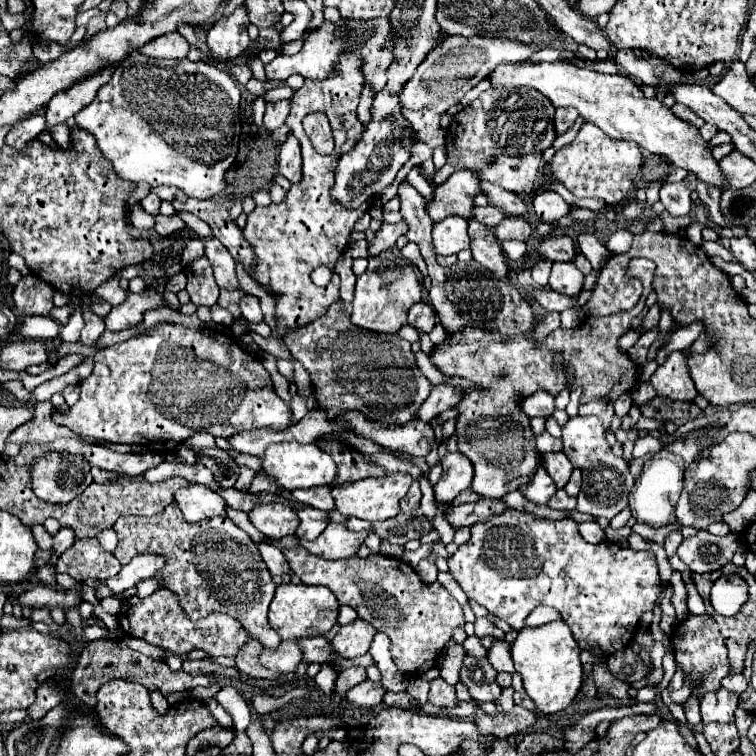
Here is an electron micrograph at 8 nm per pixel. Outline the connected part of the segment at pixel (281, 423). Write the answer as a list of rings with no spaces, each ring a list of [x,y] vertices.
[[[160,323],[144,333],[136,333],[124,343],[112,345],[94,355],[94,371],[80,383],[80,399],[66,413],[54,413],[58,425],[74,433],[90,435],[108,443],[142,445],[150,451],[174,451],[196,431],[206,431],[214,437],[232,437],[248,429],[288,429],[290,407],[276,395],[272,379],[258,357],[242,351],[236,337],[208,329],[190,331],[182,325]]]

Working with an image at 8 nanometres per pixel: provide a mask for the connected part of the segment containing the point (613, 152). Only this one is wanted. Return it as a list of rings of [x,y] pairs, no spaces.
[[[584,123],[576,139],[556,151],[550,161],[550,173],[576,197],[596,197],[608,205],[618,205],[628,195],[636,173],[642,165],[642,153],[636,143],[624,143],[620,139],[610,139],[592,123]]]

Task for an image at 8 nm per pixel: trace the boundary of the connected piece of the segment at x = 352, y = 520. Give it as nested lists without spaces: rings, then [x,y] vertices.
[[[348,517],[343,523],[344,526],[350,531],[372,531],[372,523],[366,520],[361,520],[355,517]]]

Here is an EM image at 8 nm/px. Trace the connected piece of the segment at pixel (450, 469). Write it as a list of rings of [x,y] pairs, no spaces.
[[[460,451],[448,453],[444,457],[442,467],[444,467],[444,473],[438,485],[434,485],[434,493],[436,493],[436,501],[448,503],[448,501],[454,501],[458,493],[470,489],[474,467],[472,467],[472,461]]]

